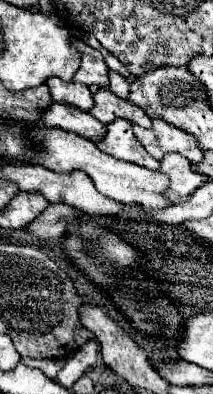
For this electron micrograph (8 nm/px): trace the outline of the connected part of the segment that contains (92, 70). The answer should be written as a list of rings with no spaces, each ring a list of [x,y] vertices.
[[[73,39],[73,45],[81,51],[81,55],[83,55],[83,59],[81,59],[81,67],[77,69],[77,73],[75,73],[75,81],[79,81],[79,83],[85,83],[85,85],[99,85],[99,87],[109,87],[109,77],[107,77],[107,73],[109,73],[109,69],[107,69],[107,65],[105,65],[105,61],[103,61],[103,55],[97,51],[97,49],[93,49],[93,47],[89,47],[89,45],[85,45],[83,41],[79,41],[79,39]]]

